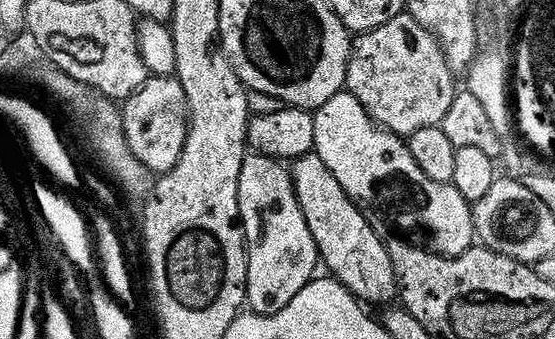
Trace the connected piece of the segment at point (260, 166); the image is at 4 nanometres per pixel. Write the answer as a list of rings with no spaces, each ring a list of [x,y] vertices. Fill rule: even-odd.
[[[258,155],[243,158],[239,180],[239,220],[249,263],[246,304],[250,312],[259,313],[263,317],[277,315],[277,311],[281,311],[293,299],[297,299],[297,295],[301,295],[303,288],[316,276],[315,268],[320,268],[321,260],[317,243],[314,242],[313,234],[299,206],[292,174],[276,158]]]

